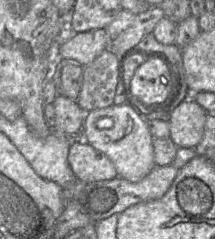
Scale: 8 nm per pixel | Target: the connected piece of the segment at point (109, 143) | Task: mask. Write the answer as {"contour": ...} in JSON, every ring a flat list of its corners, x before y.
{"contour":[[126,102,87,112,83,121,82,140,104,153,113,163,118,176,130,182,141,181,156,166,154,138,147,127,147,121]]}

